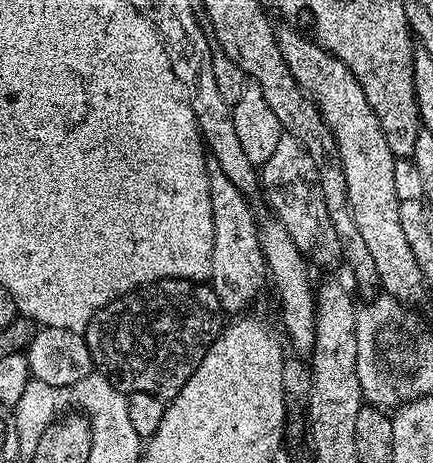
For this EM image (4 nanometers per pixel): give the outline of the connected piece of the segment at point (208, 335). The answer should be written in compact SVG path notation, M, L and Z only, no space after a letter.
M164 279L152 281L141 289L134 289L132 293L110 301L104 309L93 315L85 336L92 366L102 377L109 379L113 387L125 394L144 392L166 403L176 397L185 383L189 383L189 375L201 367L201 359L205 359L209 347L213 347L224 328L225 314L210 284L190 279Z

